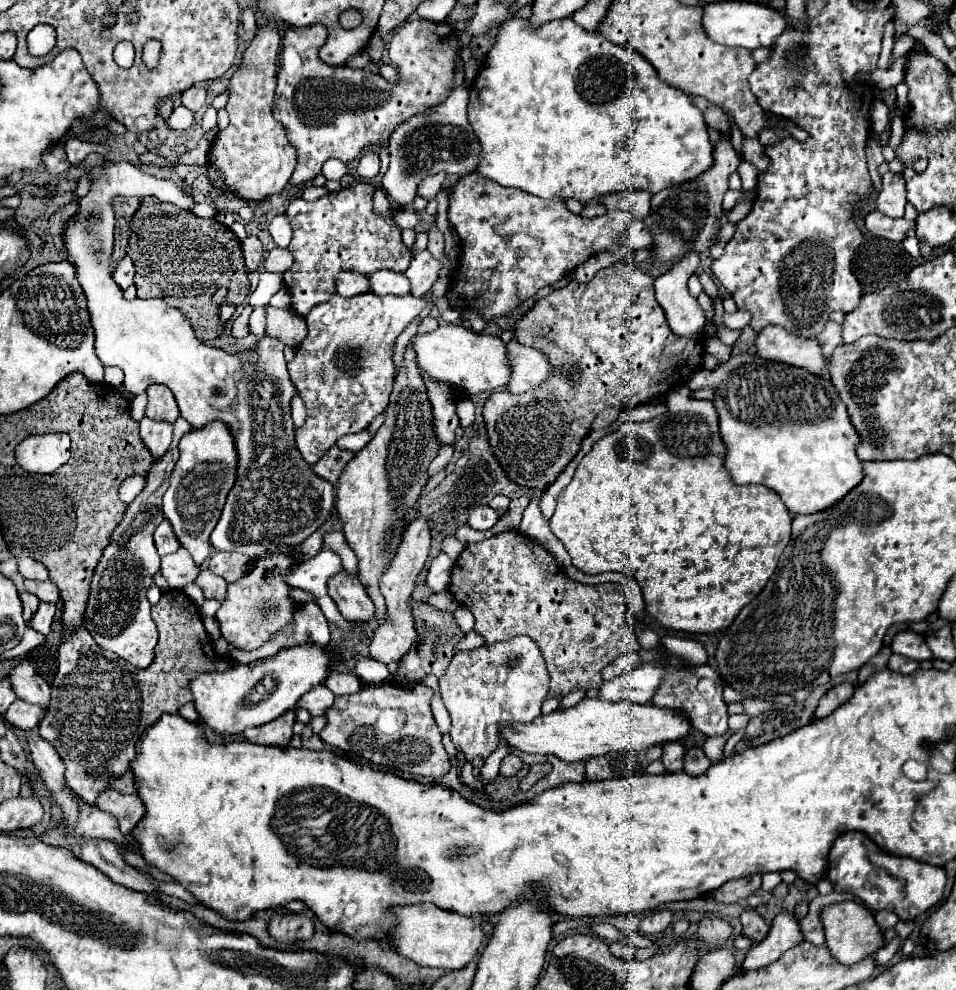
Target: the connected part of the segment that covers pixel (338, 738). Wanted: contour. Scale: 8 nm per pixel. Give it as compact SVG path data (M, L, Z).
M387 683L363 687L353 695L337 695L333 707L325 711L327 725L319 737L323 743L347 753L359 753L371 763L413 773L423 779L441 779L447 775L451 763L431 713L431 697L433 689L425 683L403 687Z

